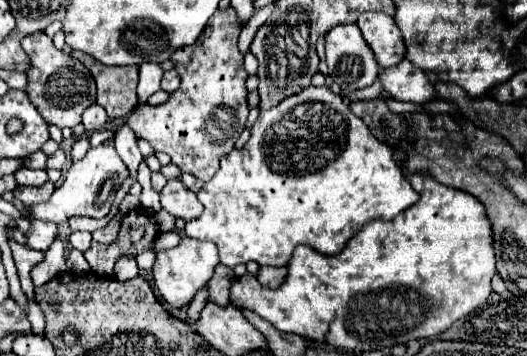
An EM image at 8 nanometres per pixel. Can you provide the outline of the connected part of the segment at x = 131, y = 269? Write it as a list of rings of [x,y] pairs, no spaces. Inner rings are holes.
[[[121,256],[117,262],[115,262],[115,268],[113,268],[113,276],[117,280],[131,280],[137,276],[137,262],[133,256]]]

